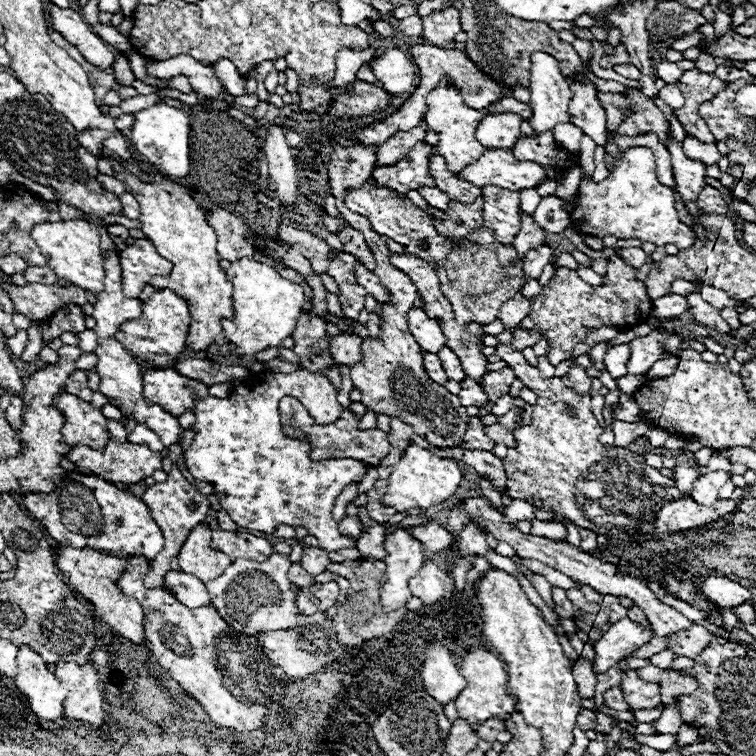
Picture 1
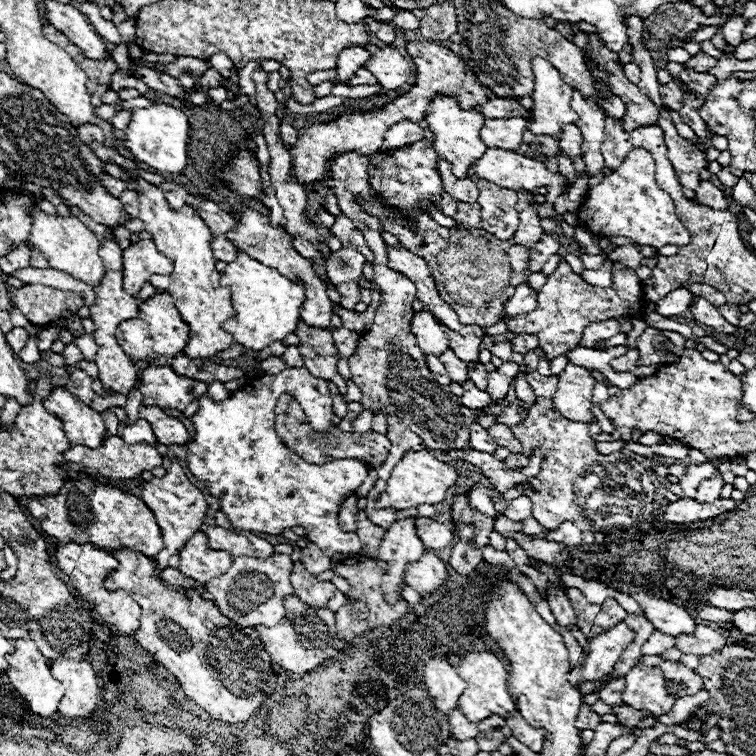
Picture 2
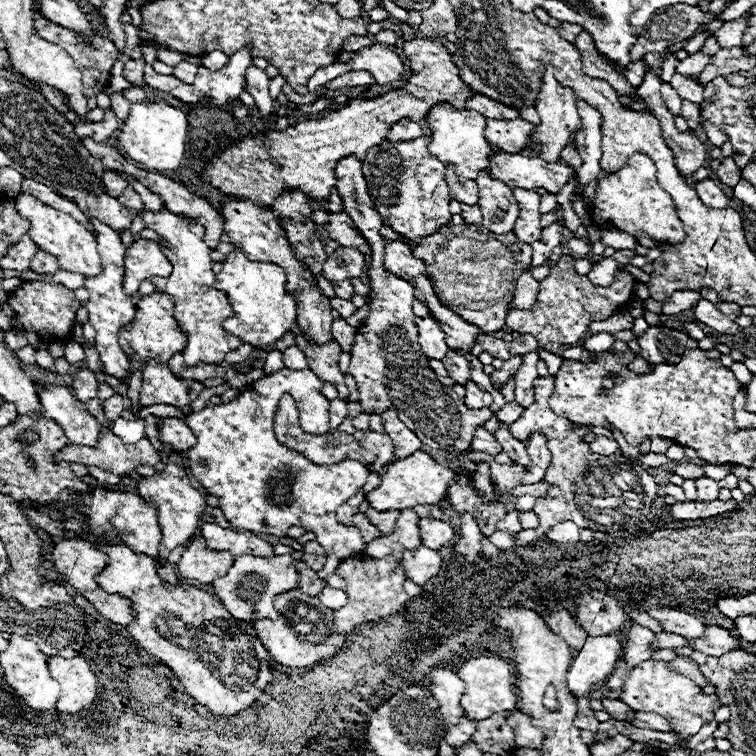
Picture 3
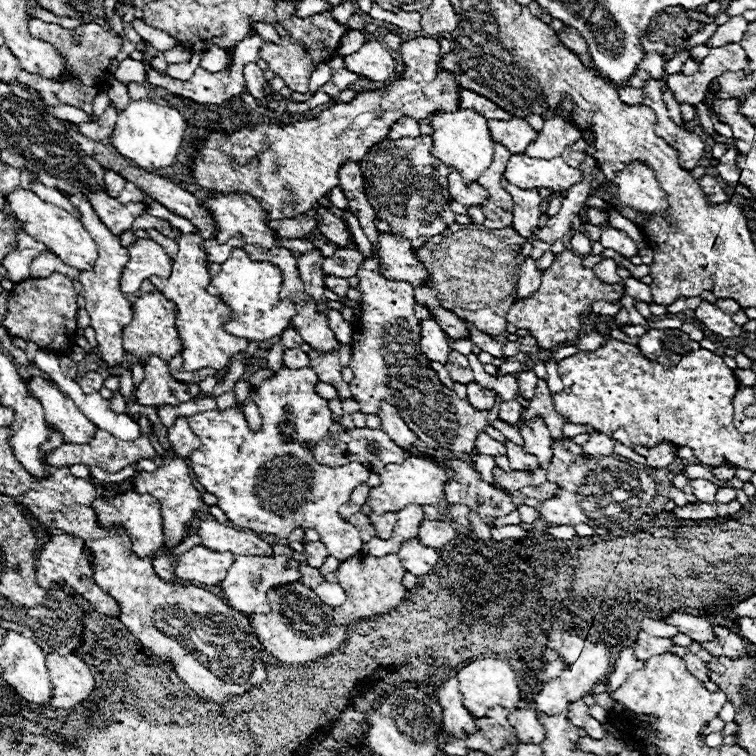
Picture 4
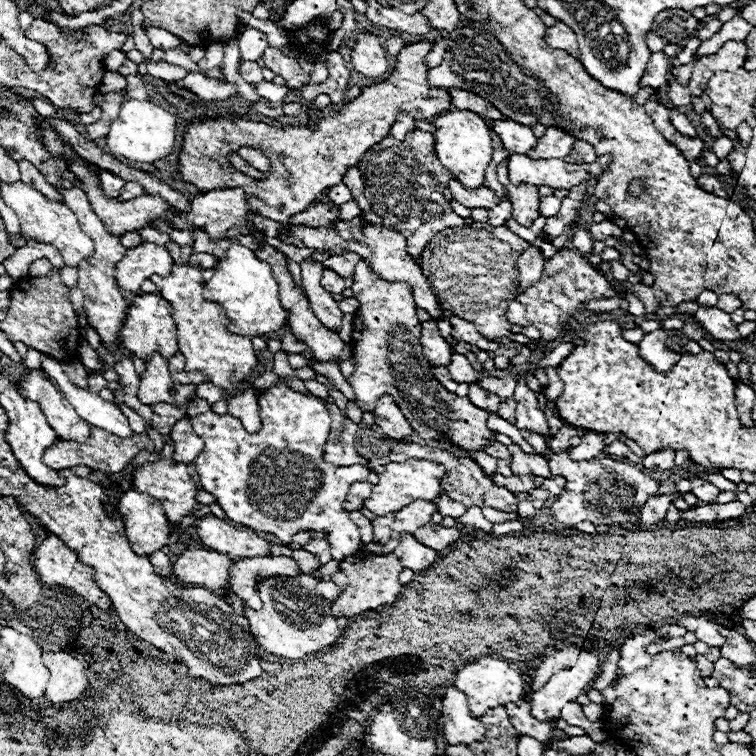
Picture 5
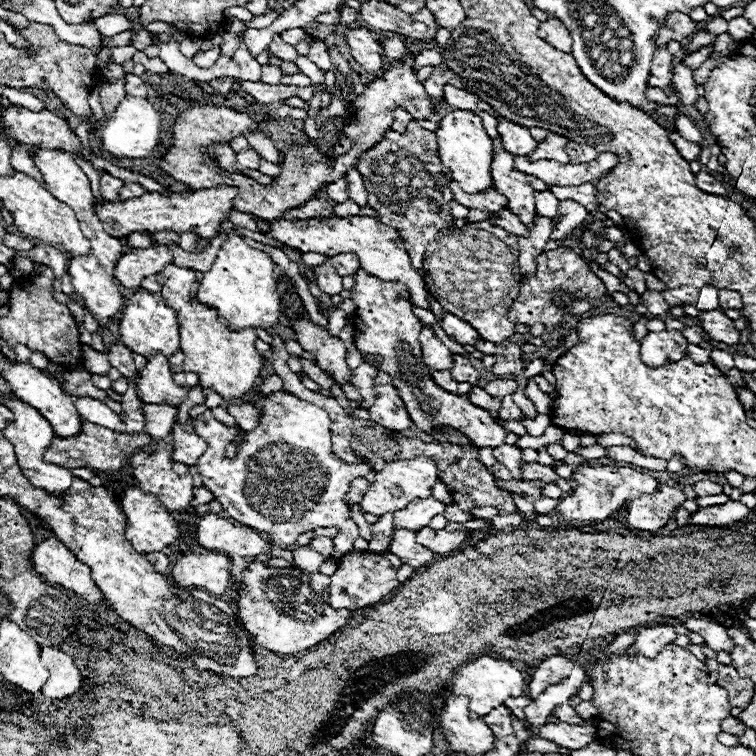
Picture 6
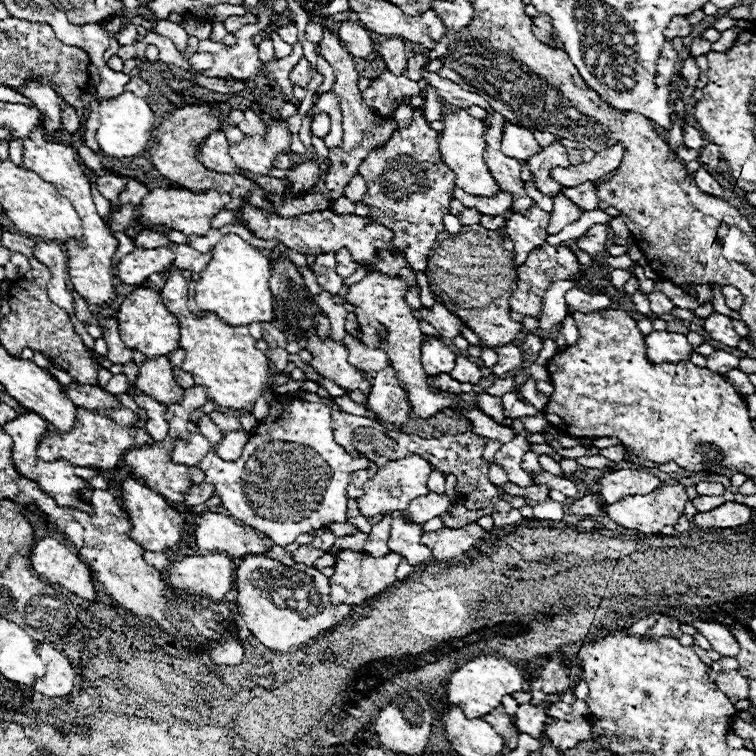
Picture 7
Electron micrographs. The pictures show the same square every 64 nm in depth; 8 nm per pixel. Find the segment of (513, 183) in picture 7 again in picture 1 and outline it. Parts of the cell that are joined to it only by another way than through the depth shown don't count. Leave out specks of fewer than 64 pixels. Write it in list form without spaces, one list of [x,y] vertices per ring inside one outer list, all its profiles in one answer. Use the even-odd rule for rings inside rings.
[[[520,212],[520,220],[522,220],[522,226],[520,226],[520,232],[516,234],[514,238],[514,248],[518,250],[518,254],[524,258],[524,254],[530,250],[530,248],[538,248],[540,244],[544,244],[546,240],[546,234],[544,230],[534,222],[532,216]]]

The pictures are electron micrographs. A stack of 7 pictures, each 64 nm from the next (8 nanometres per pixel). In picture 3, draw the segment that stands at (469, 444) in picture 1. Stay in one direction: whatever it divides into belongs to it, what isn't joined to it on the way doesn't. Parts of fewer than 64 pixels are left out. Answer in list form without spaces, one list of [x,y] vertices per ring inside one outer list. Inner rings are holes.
[[[478,428],[478,430],[474,432],[472,450],[474,450],[474,452],[486,452],[486,454],[490,454],[490,456],[496,456],[496,454],[502,452],[502,446],[496,442],[496,438],[494,438],[490,432],[486,432],[484,428]]]

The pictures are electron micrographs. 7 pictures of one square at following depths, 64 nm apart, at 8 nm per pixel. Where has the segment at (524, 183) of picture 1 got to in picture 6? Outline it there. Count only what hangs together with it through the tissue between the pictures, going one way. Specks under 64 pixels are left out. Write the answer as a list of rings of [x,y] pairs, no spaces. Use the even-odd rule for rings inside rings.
[[[600,152],[596,160],[586,164],[558,164],[556,160],[528,162],[526,156],[516,156],[516,170],[532,174],[548,186],[580,186],[584,182],[598,180],[618,164],[618,156],[612,152]]]

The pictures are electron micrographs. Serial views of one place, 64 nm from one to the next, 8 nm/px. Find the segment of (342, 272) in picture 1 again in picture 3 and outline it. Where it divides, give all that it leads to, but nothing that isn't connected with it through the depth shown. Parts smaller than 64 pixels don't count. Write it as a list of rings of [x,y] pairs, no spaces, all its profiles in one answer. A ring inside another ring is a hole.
[[[340,246],[334,254],[330,254],[324,262],[324,278],[328,278],[330,282],[338,282],[338,280],[352,280],[352,278],[360,278],[364,268],[364,254],[358,252],[356,248],[344,248]]]

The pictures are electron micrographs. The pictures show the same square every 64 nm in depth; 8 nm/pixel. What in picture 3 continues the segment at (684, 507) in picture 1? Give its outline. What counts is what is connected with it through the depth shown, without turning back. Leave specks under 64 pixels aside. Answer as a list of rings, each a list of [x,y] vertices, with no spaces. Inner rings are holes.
[[[714,500],[710,504],[700,504],[700,502],[676,502],[670,508],[670,516],[676,520],[698,520],[698,518],[712,518],[712,516],[720,516],[724,512],[732,512],[738,508],[736,500],[728,500],[728,502],[720,502]]]

